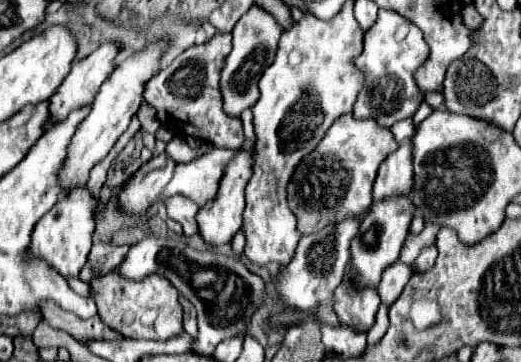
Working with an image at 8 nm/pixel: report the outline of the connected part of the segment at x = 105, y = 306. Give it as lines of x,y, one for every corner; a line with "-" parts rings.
108,273
104,277
92,279
90,285
94,289
92,297
98,305
98,315
102,321
128,339
168,341
184,331
184,311
178,303
178,291
162,275
148,275
142,281
128,281
116,273

